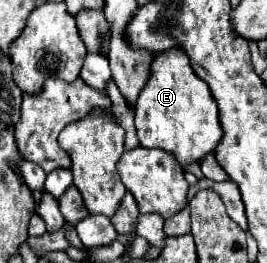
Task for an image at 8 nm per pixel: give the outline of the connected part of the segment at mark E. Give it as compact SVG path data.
M171 47L167 53L155 53L151 75L135 103L135 127L143 147L165 149L173 153L181 165L199 161L219 143L223 133L217 121L215 99L207 85L195 77L183 49Z

